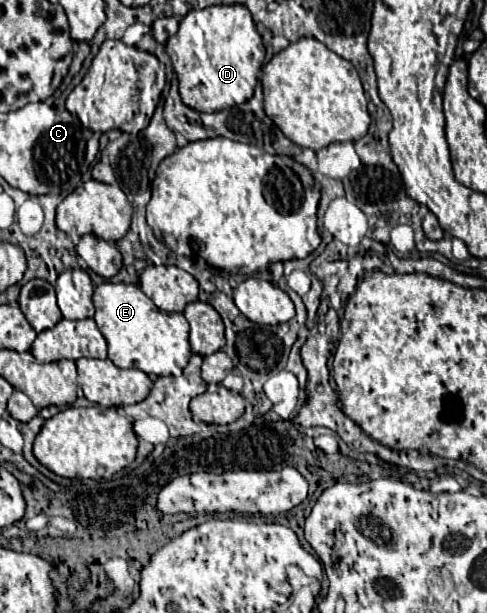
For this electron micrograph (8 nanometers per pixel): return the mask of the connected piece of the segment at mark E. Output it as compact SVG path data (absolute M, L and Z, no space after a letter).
M104 281L94 289L94 307L96 315L94 321L104 335L108 343L108 359L118 367L134 367L144 373L154 375L182 375L188 359L190 359L189 324L182 313L166 313L154 307L154 303L140 291L138 285L126 285L126 283L110 283Z

